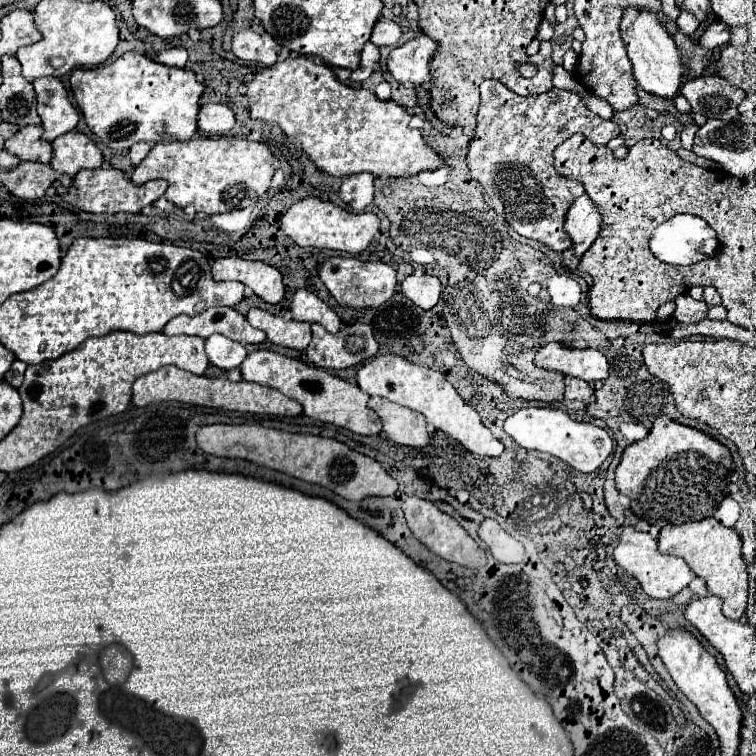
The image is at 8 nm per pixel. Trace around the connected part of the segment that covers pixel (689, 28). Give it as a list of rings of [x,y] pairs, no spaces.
[[[681,10],[681,16],[677,18],[677,28],[685,34],[685,36],[693,36],[695,30],[697,30],[699,22],[697,18],[693,18],[693,14],[687,14],[685,10]]]

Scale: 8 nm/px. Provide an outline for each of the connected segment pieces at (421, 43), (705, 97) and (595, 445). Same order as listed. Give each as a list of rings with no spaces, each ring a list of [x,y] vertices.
[[[421,34],[413,40],[397,46],[387,56],[387,70],[399,84],[427,86],[429,84],[429,62],[435,54],[437,42]]]
[[[715,74],[699,76],[681,86],[681,94],[691,104],[693,112],[699,112],[707,118],[719,120],[735,120],[739,118],[737,106],[743,102],[745,92],[725,78]]]
[[[521,408],[505,420],[505,434],[513,438],[521,448],[551,454],[577,472],[595,472],[613,452],[613,440],[603,428],[577,422],[561,408]]]

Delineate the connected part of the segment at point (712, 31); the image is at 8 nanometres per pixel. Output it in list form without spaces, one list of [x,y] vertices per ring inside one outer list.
[[[711,22],[709,28],[703,32],[703,36],[699,38],[699,44],[707,50],[713,50],[727,42],[729,42],[729,26],[725,26],[723,22]]]

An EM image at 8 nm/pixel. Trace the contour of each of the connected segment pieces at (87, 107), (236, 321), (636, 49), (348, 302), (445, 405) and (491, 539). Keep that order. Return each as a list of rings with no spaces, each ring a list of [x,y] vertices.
[[[125,52],[111,64],[75,68],[71,92],[89,130],[113,150],[129,150],[135,142],[157,144],[163,138],[189,140],[197,130],[197,110],[203,86],[191,70],[159,64],[139,52]]]
[[[209,308],[199,316],[175,316],[163,328],[167,336],[201,336],[209,338],[211,334],[223,334],[229,340],[235,340],[243,346],[265,342],[265,332],[249,326],[247,318],[239,314],[235,308]]]
[[[629,6],[629,10],[625,10],[621,18],[621,38],[633,66],[633,76],[637,78],[641,88],[645,92],[673,100],[679,94],[683,64],[679,58],[679,50],[661,20],[651,10],[639,10],[635,6]]]
[[[333,256],[323,262],[319,270],[319,278],[337,300],[339,306],[349,308],[377,308],[385,304],[395,292],[395,270],[383,262],[361,262],[357,258]]]
[[[383,354],[371,358],[367,364],[359,368],[357,384],[369,396],[381,396],[401,406],[407,406],[415,412],[421,412],[427,418],[429,426],[445,432],[449,438],[457,440],[471,454],[491,456],[491,458],[503,454],[503,444],[493,438],[493,434],[483,426],[477,410],[463,402],[463,398],[457,394],[457,390],[447,382],[445,374],[441,372],[411,364],[409,360],[395,354]]]
[[[483,520],[479,528],[479,538],[489,546],[495,560],[503,564],[519,564],[523,560],[523,546],[513,536],[509,536],[499,522]]]

